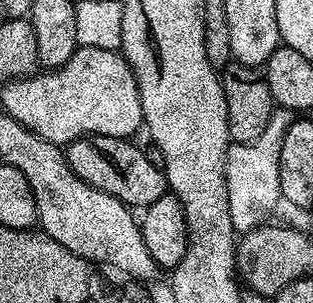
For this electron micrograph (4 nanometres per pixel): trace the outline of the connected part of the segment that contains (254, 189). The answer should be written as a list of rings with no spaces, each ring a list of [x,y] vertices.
[[[276,109],[268,121],[264,133],[256,137],[256,141],[251,143],[231,142],[226,154],[226,184],[228,185],[228,205],[230,206],[230,216],[235,232],[245,233],[254,230],[263,222],[262,215],[266,215],[282,199],[280,189],[280,145],[284,141],[284,133],[288,133],[291,123],[296,118],[295,112]]]

